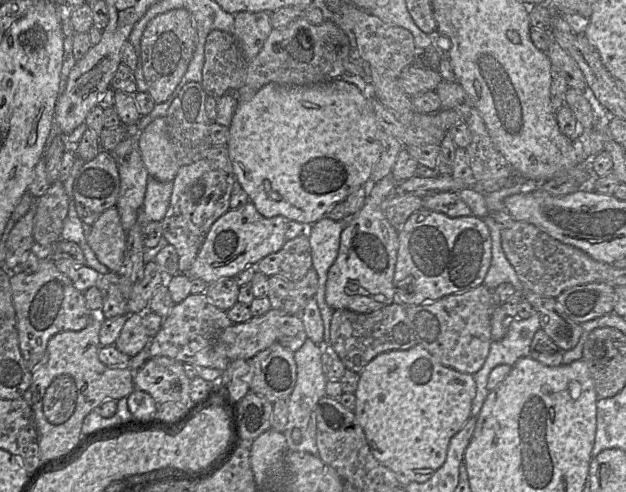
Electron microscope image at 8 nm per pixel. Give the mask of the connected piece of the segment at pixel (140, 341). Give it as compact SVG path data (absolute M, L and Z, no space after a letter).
M142 313L127 314L127 319L114 345L122 353L133 357L151 340L142 322Z

